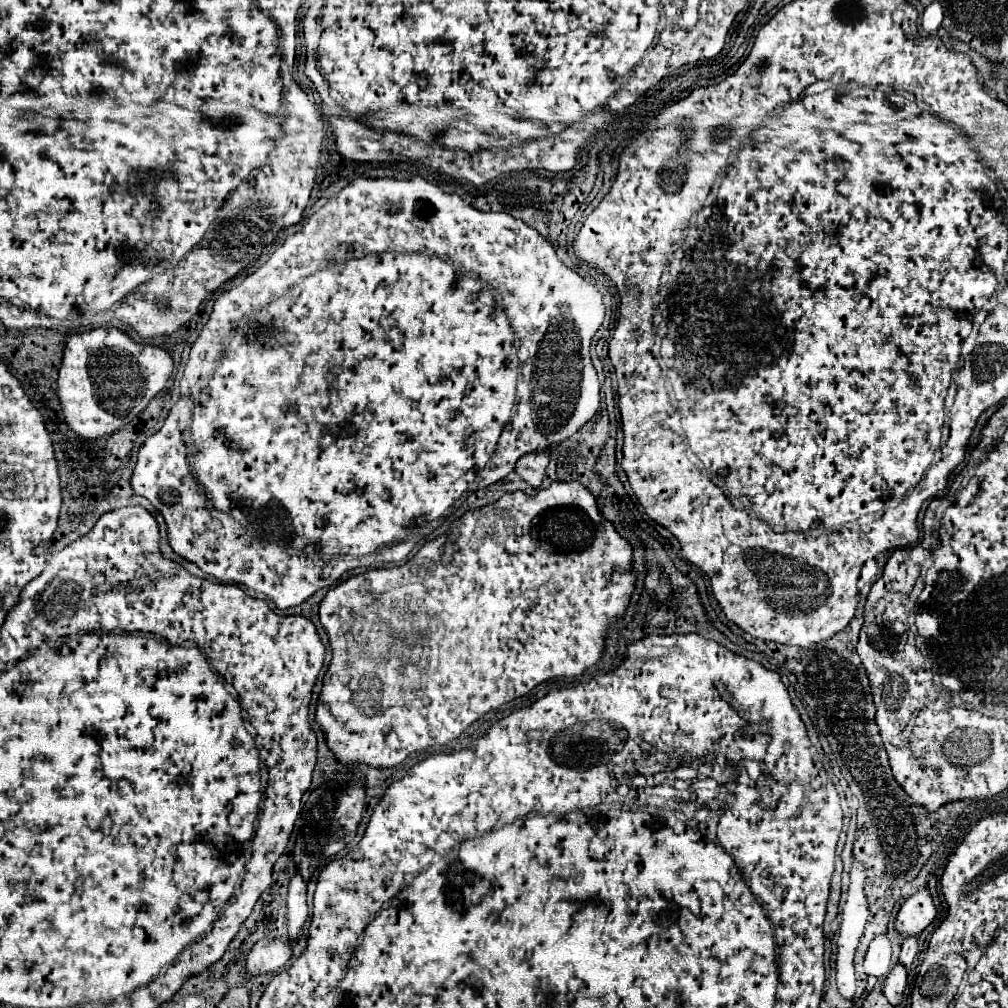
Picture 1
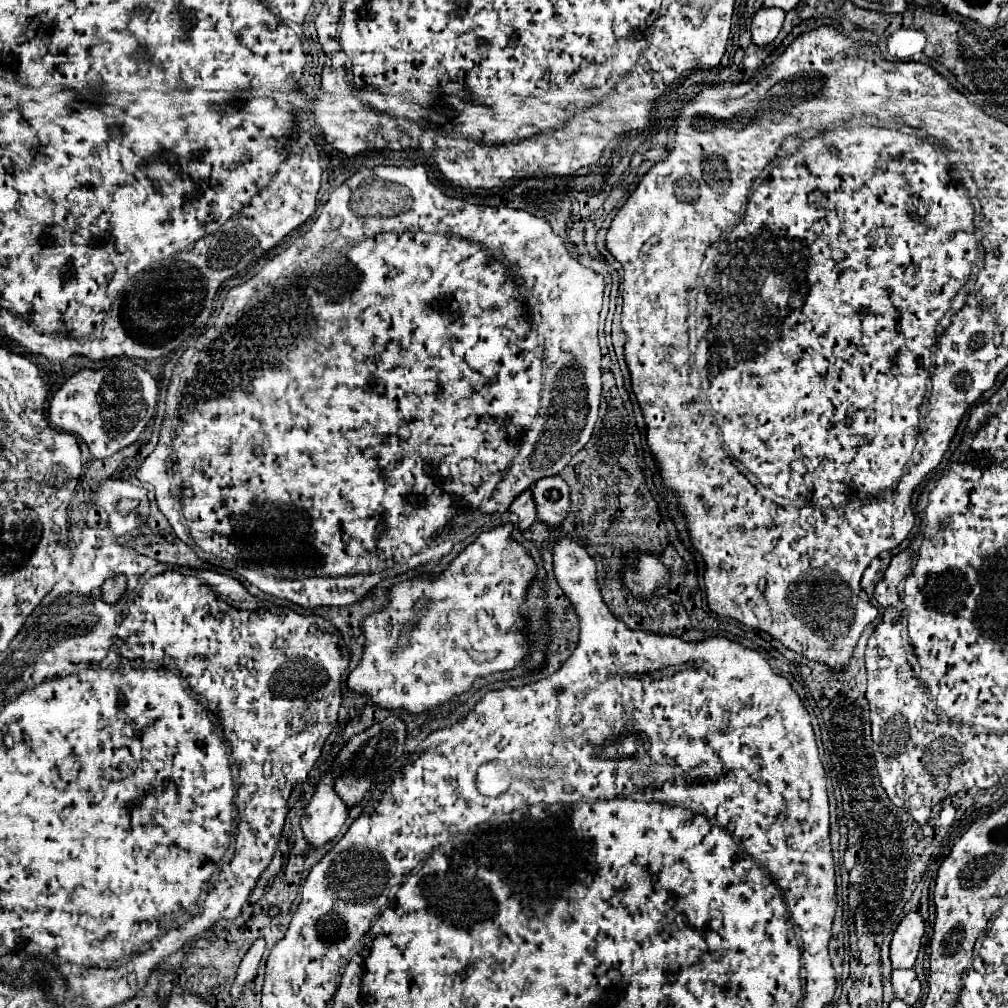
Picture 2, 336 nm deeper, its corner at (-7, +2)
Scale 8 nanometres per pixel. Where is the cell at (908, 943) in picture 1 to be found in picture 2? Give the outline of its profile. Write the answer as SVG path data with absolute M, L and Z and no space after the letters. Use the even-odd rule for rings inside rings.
M896 968L892 970L892 986L896 998L914 1004L920 996L920 980L912 968Z

